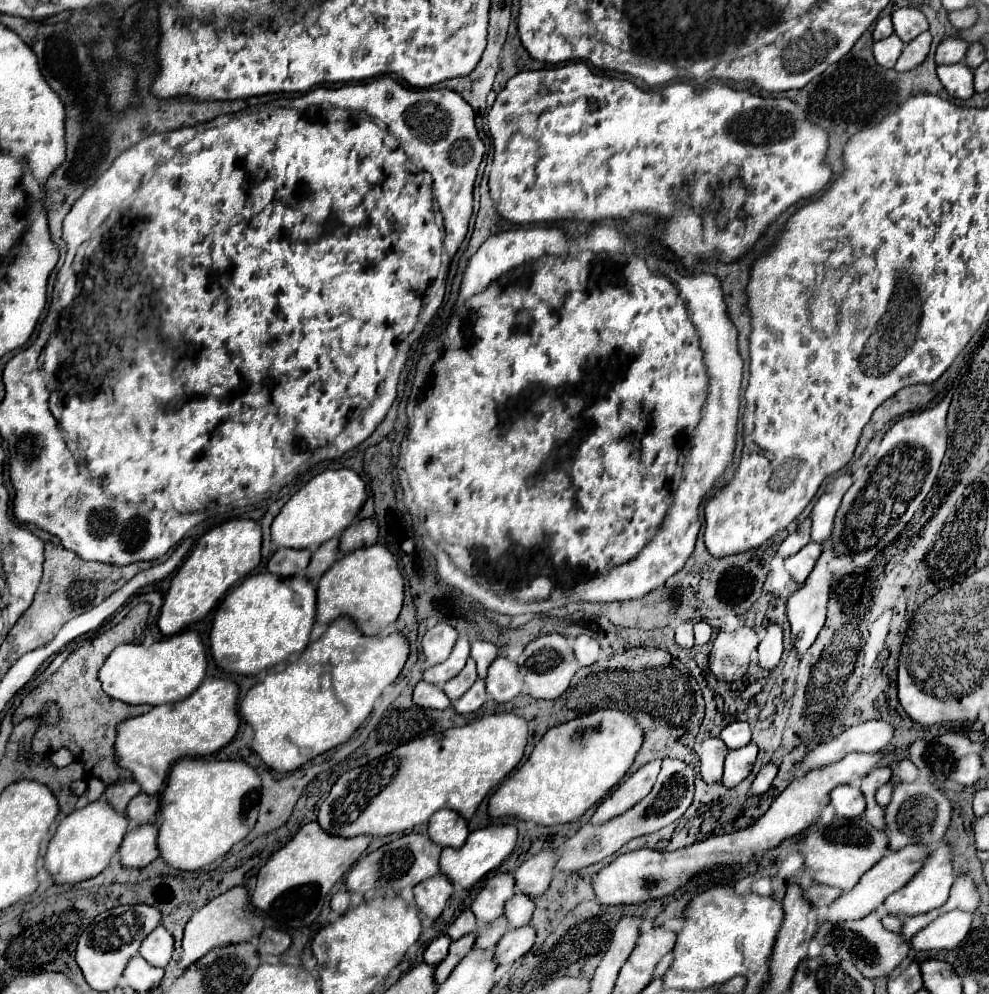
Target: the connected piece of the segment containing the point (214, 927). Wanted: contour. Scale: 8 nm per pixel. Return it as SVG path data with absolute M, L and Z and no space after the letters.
M236 886L228 890L226 894L210 900L204 908L194 912L192 918L188 920L184 930L184 942L182 942L184 954L180 958L180 970L186 970L198 958L202 958L204 954L208 954L218 946L242 944L242 942L250 942L252 938L258 938L262 928L264 928L264 920L248 908L248 890L244 886Z

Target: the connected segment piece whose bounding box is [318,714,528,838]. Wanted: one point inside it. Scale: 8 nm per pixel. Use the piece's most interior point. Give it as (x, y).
(456, 770)

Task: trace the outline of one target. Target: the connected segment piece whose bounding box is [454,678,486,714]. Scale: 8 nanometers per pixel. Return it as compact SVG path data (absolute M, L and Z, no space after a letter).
M476 680L474 686L454 702L454 710L458 710L460 714L468 714L468 712L476 712L486 700L486 684L484 680Z

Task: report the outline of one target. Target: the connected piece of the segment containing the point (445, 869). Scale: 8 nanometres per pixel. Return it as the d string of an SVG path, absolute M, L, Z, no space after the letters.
M486 826L470 832L466 844L462 848L444 848L440 854L440 874L446 876L454 886L472 888L480 882L488 872L496 870L500 862L514 850L516 844L516 826Z

